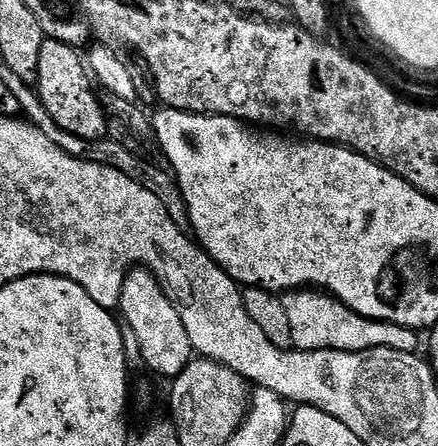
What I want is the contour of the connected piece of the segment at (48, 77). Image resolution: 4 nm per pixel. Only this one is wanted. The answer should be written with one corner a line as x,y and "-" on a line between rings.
46,38
43,49
39,49
39,69
35,90
41,104
51,113
55,125
67,133
75,133
75,137
83,137
90,141
106,138
108,118
97,99
94,80
86,60
76,46
65,44
61,40

